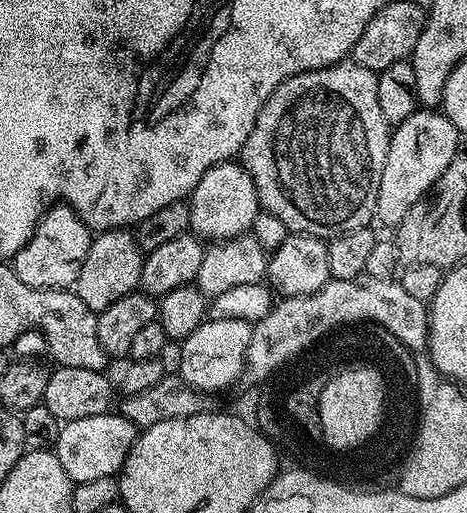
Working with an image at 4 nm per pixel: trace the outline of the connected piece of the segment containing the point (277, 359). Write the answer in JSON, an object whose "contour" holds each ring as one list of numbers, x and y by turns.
{"contour":[[367,277,356,279,331,279,320,291,312,295,296,295,281,298,264,315,264,319,253,322,250,342,246,352,245,376,257,383,265,382,269,373,274,373,285,361,290,361,301,349,306,349,317,337,329,329,353,325,354,322,370,322,386,328,411,351,425,350,430,340,430,314,427,302,408,295,397,280,389,277]]}

